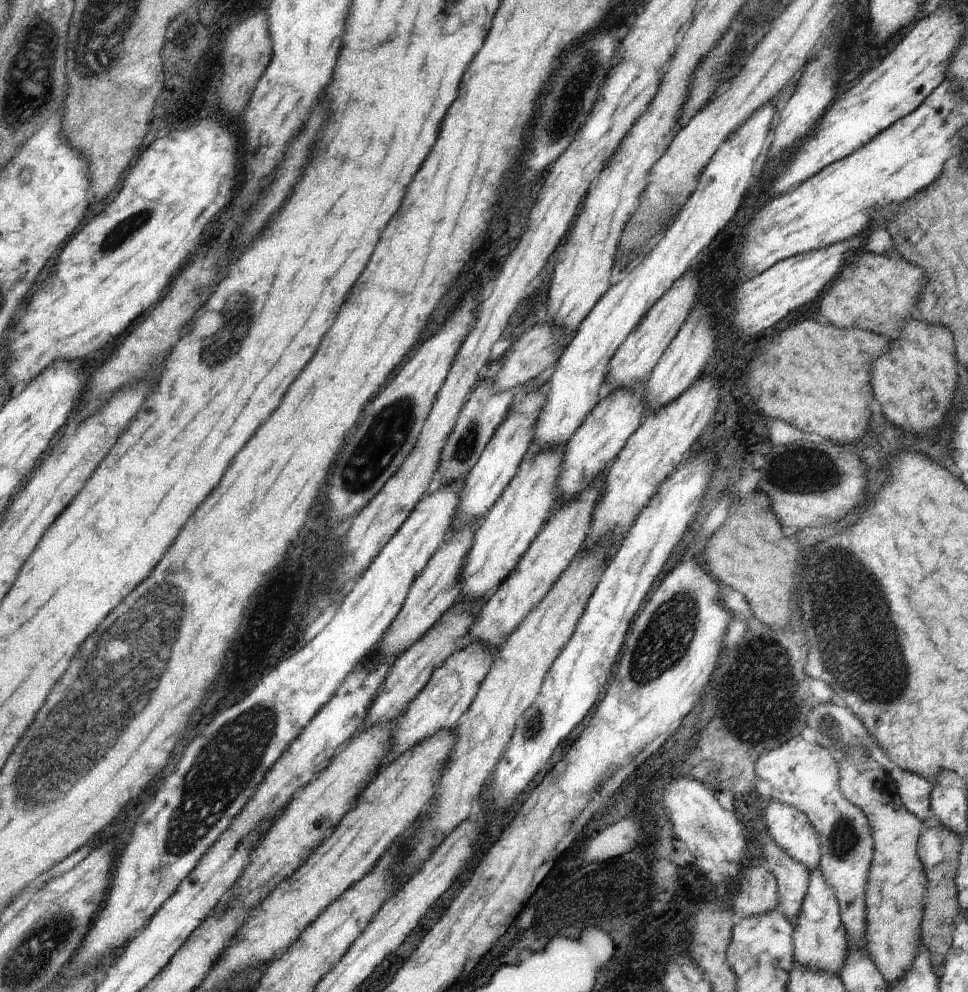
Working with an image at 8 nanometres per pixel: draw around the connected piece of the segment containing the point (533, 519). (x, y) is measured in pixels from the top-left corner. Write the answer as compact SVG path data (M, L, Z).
M567 444L547 450L531 451L524 458L517 476L492 506L475 534L471 552L463 568L463 594L460 600L465 602L465 598L488 599L518 568L521 558L539 536L554 506L558 504L559 497L562 496L559 482L562 481L563 458L566 454Z

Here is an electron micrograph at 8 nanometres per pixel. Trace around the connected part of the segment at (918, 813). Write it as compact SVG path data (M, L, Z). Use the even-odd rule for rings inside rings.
M897 765L887 773L892 778L901 804L914 814L915 818L925 822L927 817L924 817L924 813L929 810L931 783L922 776L901 770Z

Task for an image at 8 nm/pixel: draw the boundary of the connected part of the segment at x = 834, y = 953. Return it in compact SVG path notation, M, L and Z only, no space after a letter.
M818 868L808 870L809 882L807 892L801 902L799 918L795 920L795 926L791 929L791 942L793 942L793 962L797 962L803 968L839 974L845 954L847 943L845 929L840 921L838 904L833 889L827 886L825 878Z

